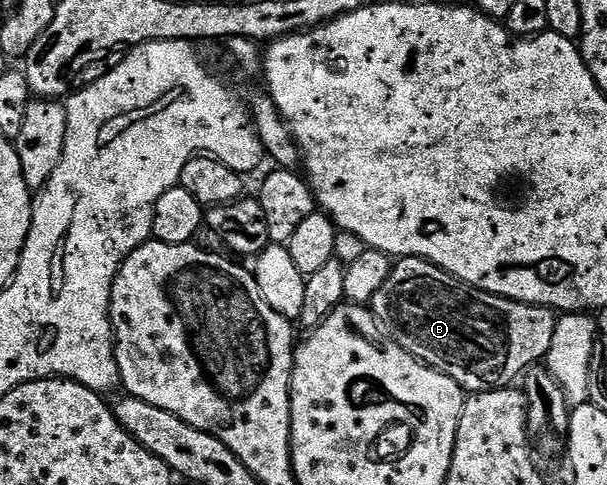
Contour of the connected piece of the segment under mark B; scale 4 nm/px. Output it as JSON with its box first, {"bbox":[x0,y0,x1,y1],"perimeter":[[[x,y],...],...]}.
{"bbox":[371,257,558,393],"perimeter":[[[408,257],[398,258],[394,262],[393,271],[387,277],[387,281],[383,281],[383,289],[379,289],[379,293],[375,293],[371,310],[373,318],[380,324],[388,338],[398,343],[407,353],[411,353],[419,362],[426,363],[428,367],[433,367],[436,371],[442,371],[444,375],[449,375],[462,389],[469,393],[497,391],[500,387],[516,384],[517,375],[522,374],[521,376],[524,376],[530,368],[544,360],[545,355],[551,349],[551,337],[555,337],[555,325],[558,321],[558,316],[550,308],[531,305],[530,303],[520,303],[502,295],[492,295],[489,291],[481,291],[477,287],[467,285],[461,279],[456,279],[454,275],[447,273],[442,267],[428,263],[426,259],[411,259]]]}

